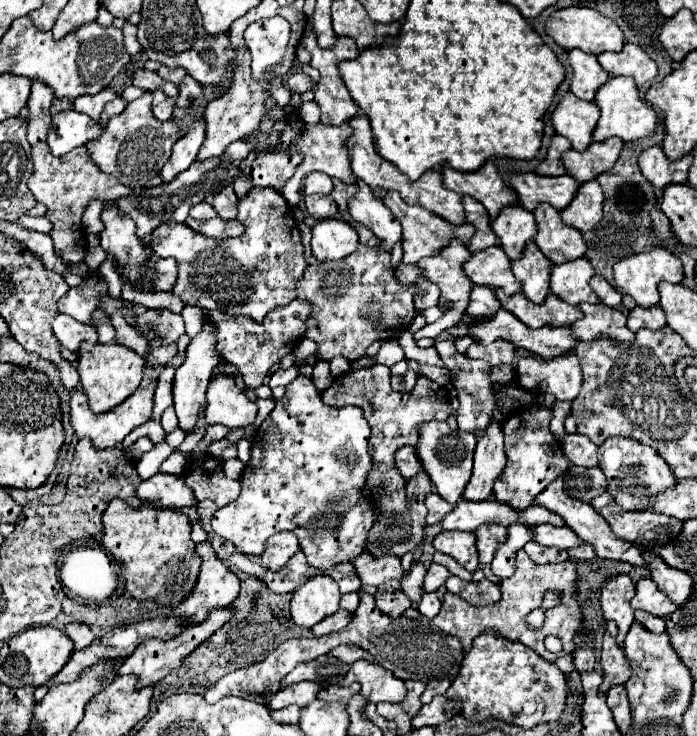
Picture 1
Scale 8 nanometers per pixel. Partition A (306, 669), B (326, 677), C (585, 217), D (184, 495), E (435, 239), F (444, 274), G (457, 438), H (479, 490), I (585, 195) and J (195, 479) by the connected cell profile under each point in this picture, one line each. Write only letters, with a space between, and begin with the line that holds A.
A B
C I
D
E
F
G
H
J

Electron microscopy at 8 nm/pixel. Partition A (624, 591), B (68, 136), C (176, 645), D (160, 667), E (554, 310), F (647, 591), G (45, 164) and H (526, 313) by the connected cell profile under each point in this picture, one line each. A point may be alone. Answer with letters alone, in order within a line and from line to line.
A
B
C D
E H
F
G

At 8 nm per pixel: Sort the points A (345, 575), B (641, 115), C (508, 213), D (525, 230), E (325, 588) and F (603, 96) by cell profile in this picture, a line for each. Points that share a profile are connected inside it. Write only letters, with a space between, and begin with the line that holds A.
A
B F
C D
E

